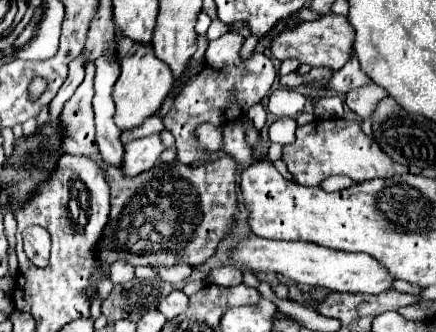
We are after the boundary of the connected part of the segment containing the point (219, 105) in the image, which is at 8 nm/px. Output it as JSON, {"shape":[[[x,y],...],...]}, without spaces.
{"shape":[[[228,31],[226,35],[222,35],[216,41],[210,41],[210,45],[206,49],[206,59],[208,59],[206,69],[180,91],[174,105],[164,115],[164,127],[168,131],[172,131],[172,135],[176,137],[176,149],[178,149],[176,159],[180,163],[192,165],[192,163],[208,159],[208,155],[200,151],[200,147],[192,135],[192,131],[196,129],[198,123],[208,121],[214,125],[222,125],[222,123],[226,123],[226,117],[240,117],[240,113],[246,115],[246,111],[254,103],[260,103],[262,97],[270,91],[270,87],[276,79],[276,67],[262,53],[254,53],[252,59],[242,61],[238,55],[242,43],[244,43],[244,37],[238,33],[232,33],[232,31]]]}

